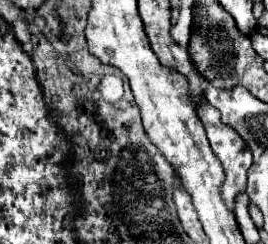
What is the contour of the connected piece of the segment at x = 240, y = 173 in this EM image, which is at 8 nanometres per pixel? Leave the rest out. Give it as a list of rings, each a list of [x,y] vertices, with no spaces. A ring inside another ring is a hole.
[[[207,100],[199,102],[199,120],[207,130],[213,154],[221,160],[225,170],[221,198],[227,202],[227,206],[235,206],[237,196],[245,190],[247,170],[251,168],[251,150],[231,126],[221,122],[219,110],[215,110]]]

